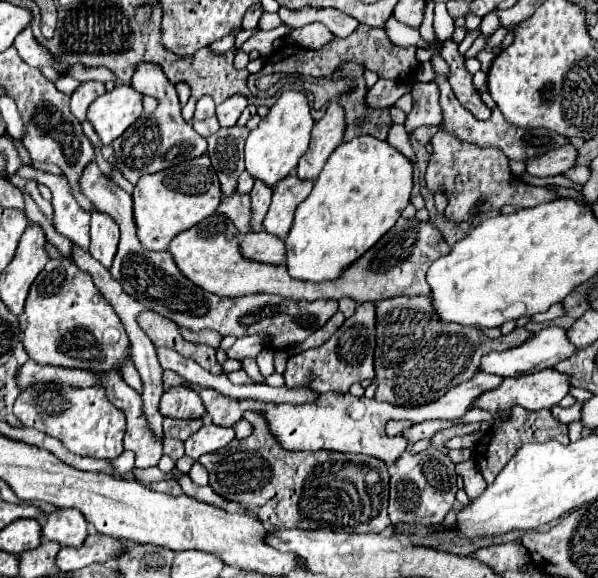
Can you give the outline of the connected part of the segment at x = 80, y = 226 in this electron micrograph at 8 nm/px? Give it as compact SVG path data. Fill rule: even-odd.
M23 167L17 171L21 177L29 177L51 189L53 205L53 227L59 235L65 235L83 249L89 247L89 219L91 211L81 209L81 205L71 195L71 185L65 175L49 175L33 167Z

